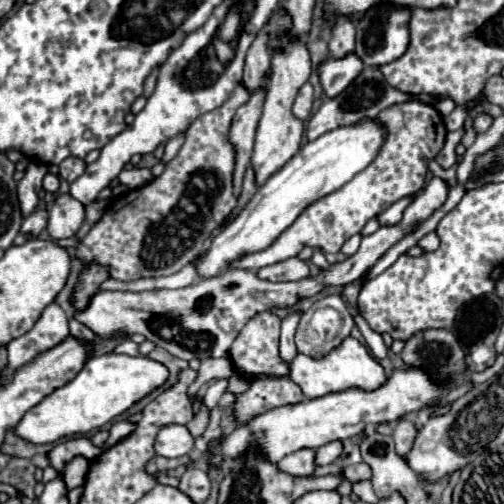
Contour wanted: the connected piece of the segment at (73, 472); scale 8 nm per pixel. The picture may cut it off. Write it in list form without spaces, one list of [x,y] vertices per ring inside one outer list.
[[[75,456],[73,460],[65,462],[65,466],[61,468],[59,476],[63,478],[67,492],[73,490],[73,488],[77,488],[77,486],[83,486],[87,470],[89,470],[89,460],[83,458],[83,456]]]

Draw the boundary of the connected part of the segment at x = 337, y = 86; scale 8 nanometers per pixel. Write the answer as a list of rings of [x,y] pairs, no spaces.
[[[347,54],[343,58],[327,56],[327,60],[317,66],[319,84],[325,96],[335,98],[341,94],[359,76],[359,70],[363,70],[363,62],[357,54]]]

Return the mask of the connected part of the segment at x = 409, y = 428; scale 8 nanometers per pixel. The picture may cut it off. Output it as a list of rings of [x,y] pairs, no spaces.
[[[401,418],[397,424],[395,424],[395,432],[393,432],[393,440],[395,440],[395,452],[399,456],[405,456],[411,446],[413,446],[413,440],[415,440],[415,426],[409,418]]]

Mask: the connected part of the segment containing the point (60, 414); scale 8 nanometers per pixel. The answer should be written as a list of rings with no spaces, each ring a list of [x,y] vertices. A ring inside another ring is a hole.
[[[115,352],[91,356],[71,382],[53,390],[37,406],[25,412],[13,428],[13,434],[31,444],[53,444],[61,438],[87,434],[93,428],[101,428],[117,414],[131,408],[137,400],[153,392],[167,380],[167,374],[169,372],[163,364],[149,360],[147,356],[127,356]]]

